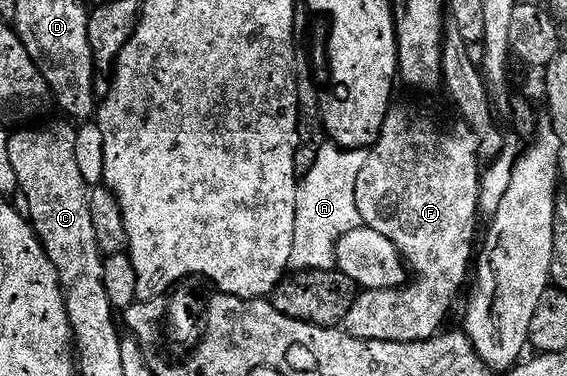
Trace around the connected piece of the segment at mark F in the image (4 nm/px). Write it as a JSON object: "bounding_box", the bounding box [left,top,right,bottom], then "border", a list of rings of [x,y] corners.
{"bounding_box":[342,105,482,343],"border":[[[396,105],[384,119],[380,140],[368,151],[368,160],[362,173],[358,173],[356,182],[361,224],[374,229],[374,233],[382,233],[382,237],[390,237],[414,278],[407,285],[393,291],[364,291],[357,294],[354,305],[350,313],[346,313],[342,324],[343,330],[349,335],[370,341],[395,343],[420,343],[423,339],[431,339],[445,326],[444,318],[447,317],[456,294],[460,290],[463,292],[469,282],[470,264],[478,243],[476,219],[480,215],[482,156],[476,135],[468,124],[455,122],[439,123],[420,111]]]}

